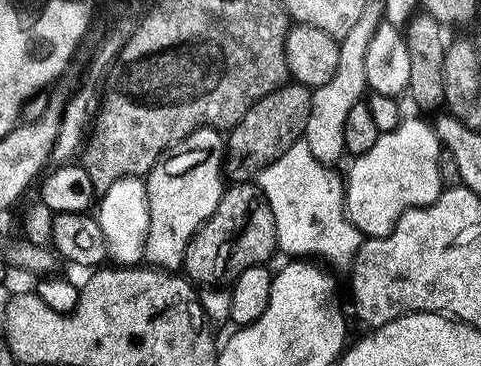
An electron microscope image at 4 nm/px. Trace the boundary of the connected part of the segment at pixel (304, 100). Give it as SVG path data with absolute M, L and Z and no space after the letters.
M291 82L264 97L264 101L252 105L252 109L248 109L248 117L244 117L244 121L240 121L240 125L229 132L228 150L224 160L225 178L234 179L230 181L235 184L250 183L252 177L280 161L293 146L303 142L308 129L313 95L311 88Z

